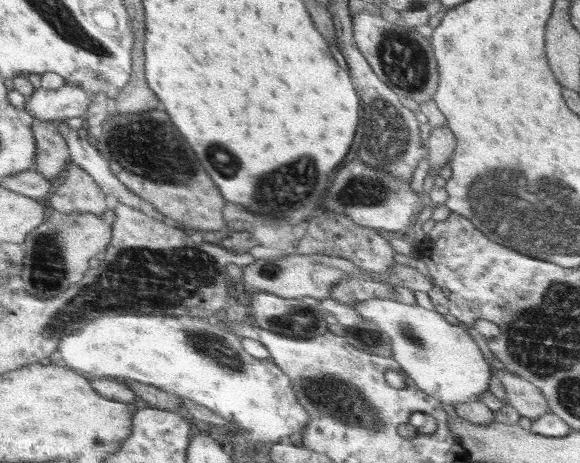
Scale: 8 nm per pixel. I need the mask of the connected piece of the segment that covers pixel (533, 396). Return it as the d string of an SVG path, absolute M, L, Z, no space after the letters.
M493 369L492 375L503 384L507 404L515 408L521 417L527 417L531 421L535 421L537 418L549 413L543 393L531 382L505 369Z

